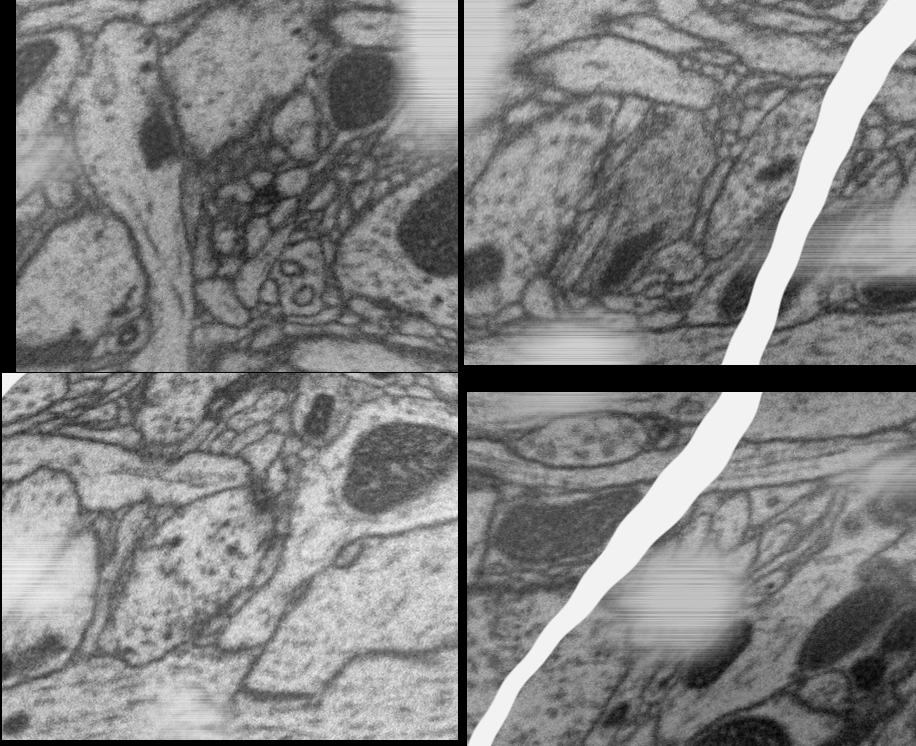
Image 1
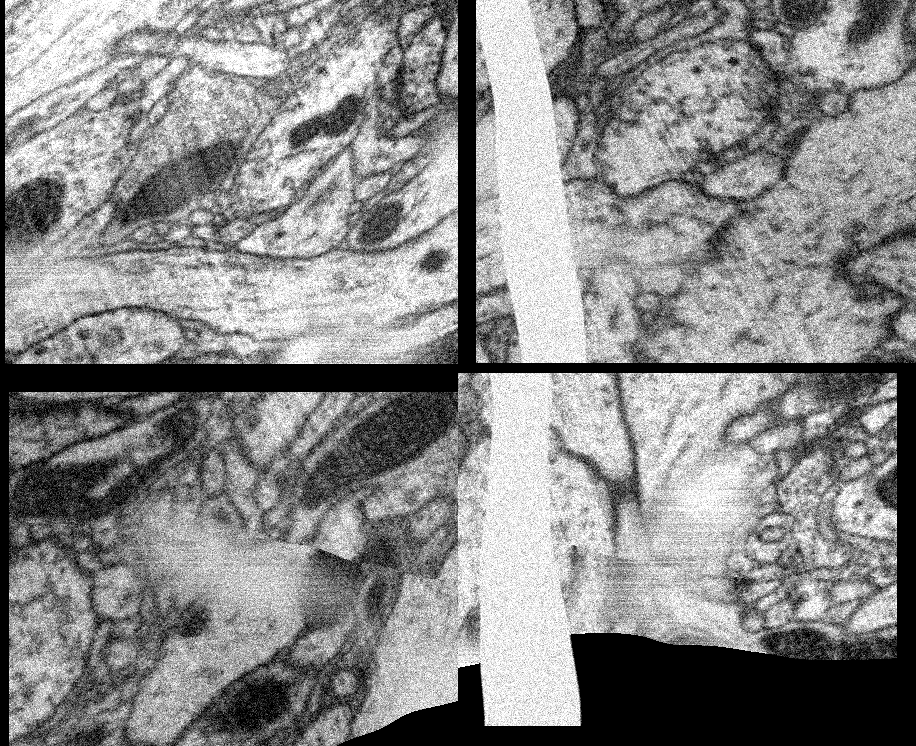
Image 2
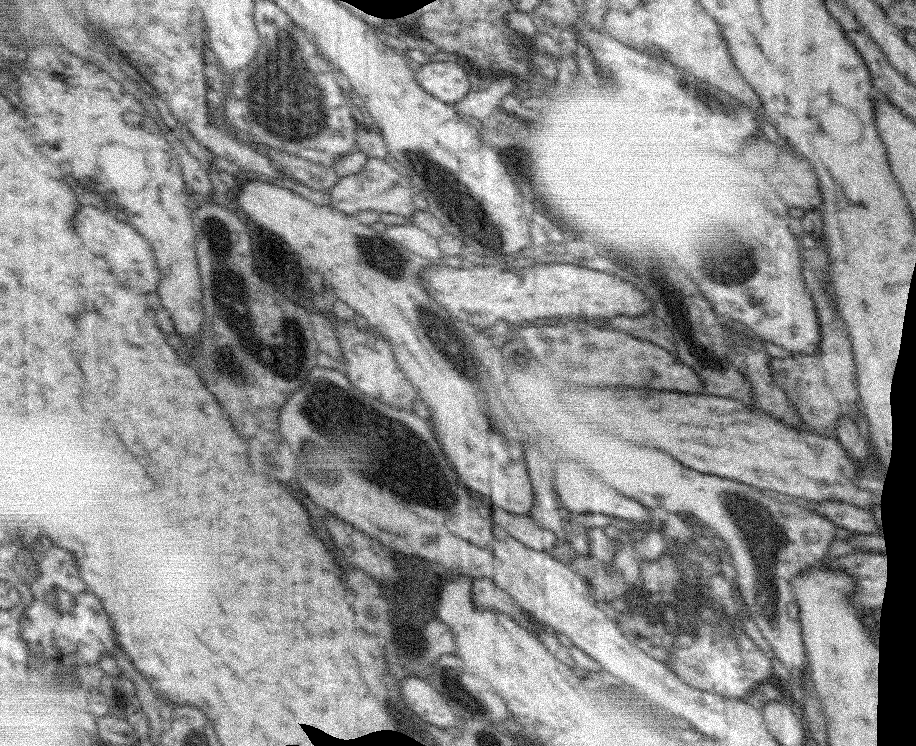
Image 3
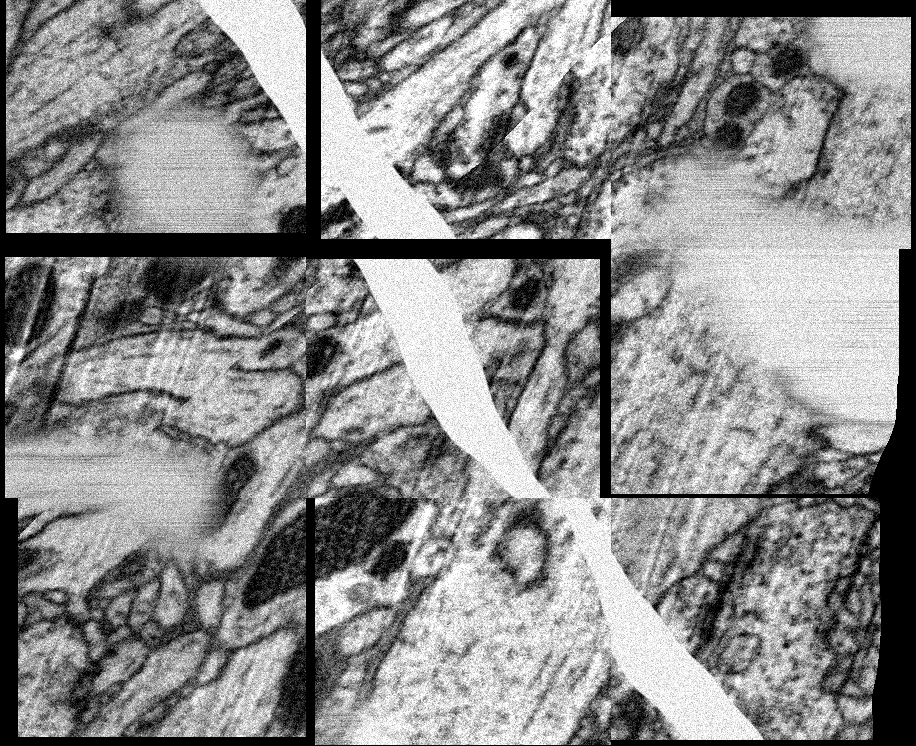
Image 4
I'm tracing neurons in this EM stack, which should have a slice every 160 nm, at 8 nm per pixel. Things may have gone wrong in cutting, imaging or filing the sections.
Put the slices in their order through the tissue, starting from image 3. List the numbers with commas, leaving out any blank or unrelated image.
3, 4, 2, 1

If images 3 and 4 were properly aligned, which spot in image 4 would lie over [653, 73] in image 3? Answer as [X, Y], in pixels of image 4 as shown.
[93, 119]

